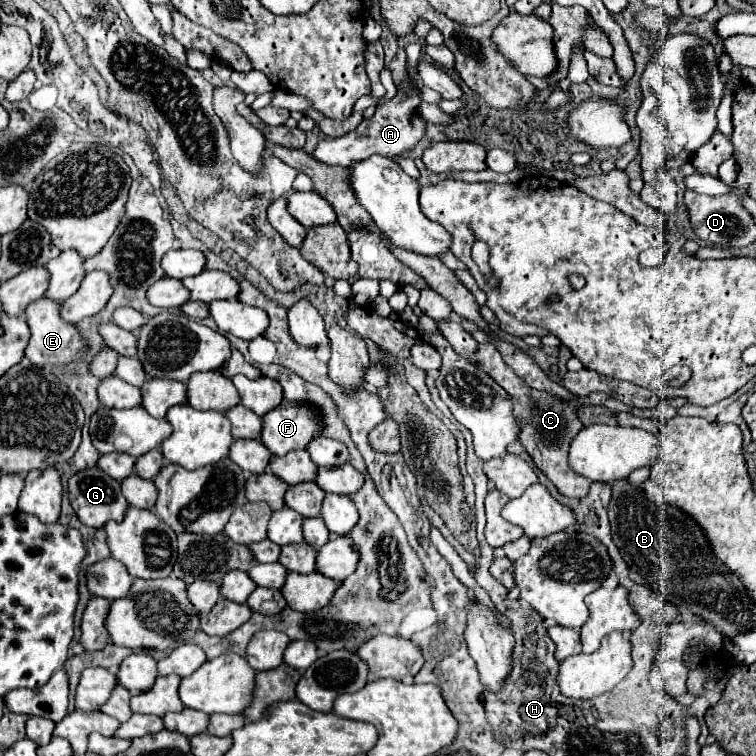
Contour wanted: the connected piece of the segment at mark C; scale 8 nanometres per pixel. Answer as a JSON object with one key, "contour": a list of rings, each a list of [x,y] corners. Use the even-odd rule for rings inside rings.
{"contour":[[[478,343],[476,353],[472,353],[470,361],[474,365],[478,365],[480,369],[484,369],[512,399],[514,407],[512,413],[518,419],[520,425],[520,433],[518,433],[518,441],[524,445],[526,453],[532,457],[534,465],[556,485],[556,489],[566,495],[566,497],[574,497],[574,499],[582,499],[588,495],[590,489],[590,481],[584,481],[584,477],[576,477],[568,465],[568,447],[572,443],[572,439],[578,435],[578,431],[582,429],[582,423],[578,419],[578,409],[582,405],[602,405],[608,407],[612,413],[632,413],[638,417],[658,417],[656,409],[636,409],[636,407],[628,407],[616,399],[612,399],[606,393],[592,393],[588,397],[576,397],[574,401],[562,401],[546,391],[538,391],[528,387],[520,377],[516,377],[516,373],[504,363],[504,359],[500,357],[500,353],[496,351],[494,345],[490,343]]]}

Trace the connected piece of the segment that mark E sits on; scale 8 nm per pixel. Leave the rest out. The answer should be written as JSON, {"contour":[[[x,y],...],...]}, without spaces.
{"contour":[[[46,297],[34,301],[26,309],[26,323],[32,331],[32,337],[30,337],[28,347],[24,349],[24,355],[32,361],[32,365],[36,365],[36,367],[66,365],[70,361],[76,361],[76,359],[84,357],[86,345],[82,341],[80,333],[76,331],[74,325],[68,325],[66,321],[60,321],[60,303],[48,301]]]}

